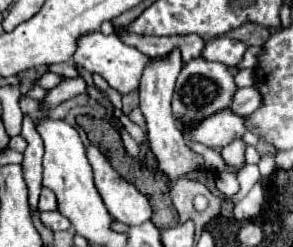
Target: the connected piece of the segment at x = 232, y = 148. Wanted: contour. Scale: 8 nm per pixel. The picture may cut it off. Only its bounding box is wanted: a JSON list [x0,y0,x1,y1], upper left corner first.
[220,140,246,168]

